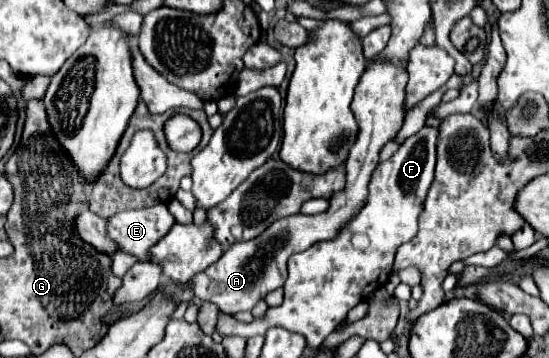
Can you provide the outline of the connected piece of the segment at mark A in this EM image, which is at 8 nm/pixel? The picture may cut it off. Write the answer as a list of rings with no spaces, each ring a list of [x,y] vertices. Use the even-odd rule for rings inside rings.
[[[373,61],[367,65],[367,71],[363,73],[357,89],[355,99],[351,103],[351,109],[359,121],[359,137],[355,145],[349,151],[349,159],[345,163],[347,167],[347,181],[343,191],[335,193],[335,197],[329,199],[329,209],[319,215],[291,215],[285,219],[275,221],[269,225],[259,237],[247,241],[247,243],[235,243],[231,245],[215,265],[209,265],[203,273],[197,273],[189,287],[193,287],[193,295],[215,303],[223,313],[235,315],[239,311],[251,311],[253,305],[263,299],[269,291],[283,287],[287,279],[287,259],[299,251],[309,249],[313,243],[333,239],[339,235],[343,225],[351,217],[359,213],[359,209],[367,201],[369,193],[369,179],[379,163],[379,151],[381,147],[397,135],[397,131],[403,125],[403,99],[405,99],[405,85],[407,85],[407,69],[401,65],[395,65],[393,61]]]

